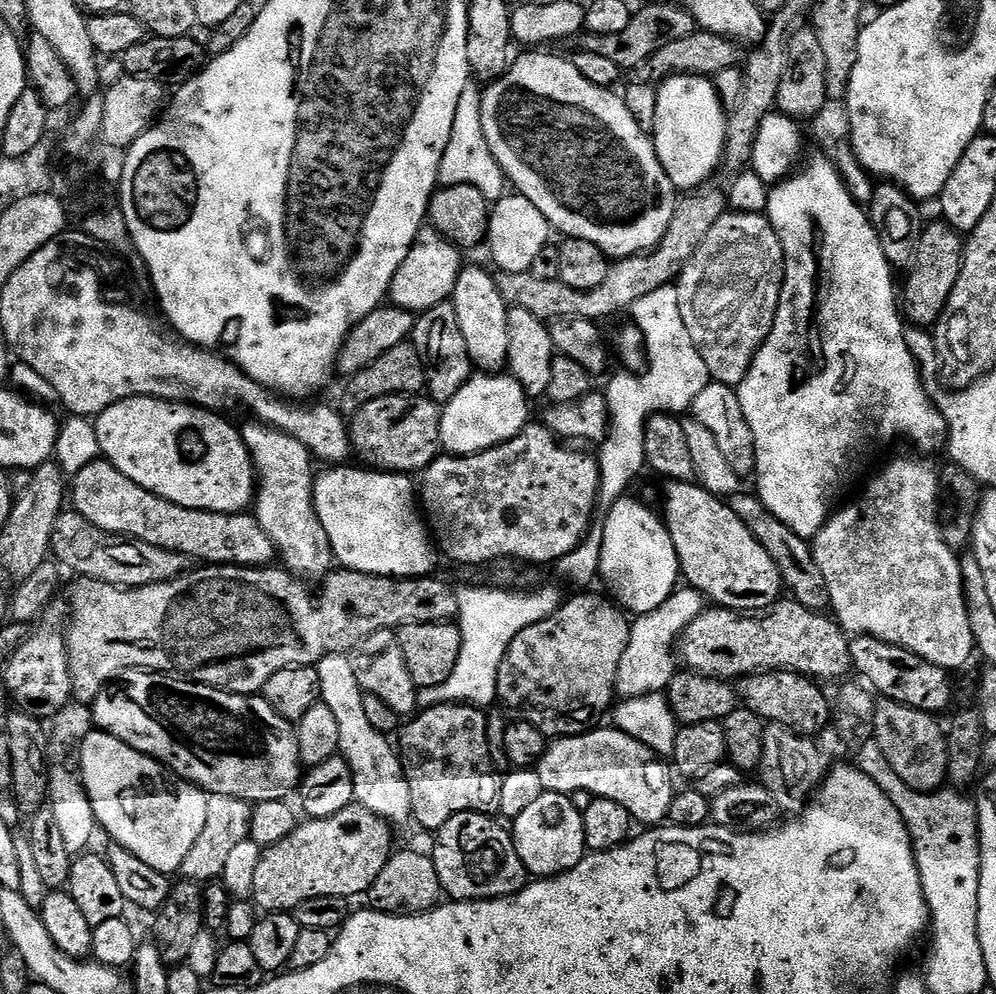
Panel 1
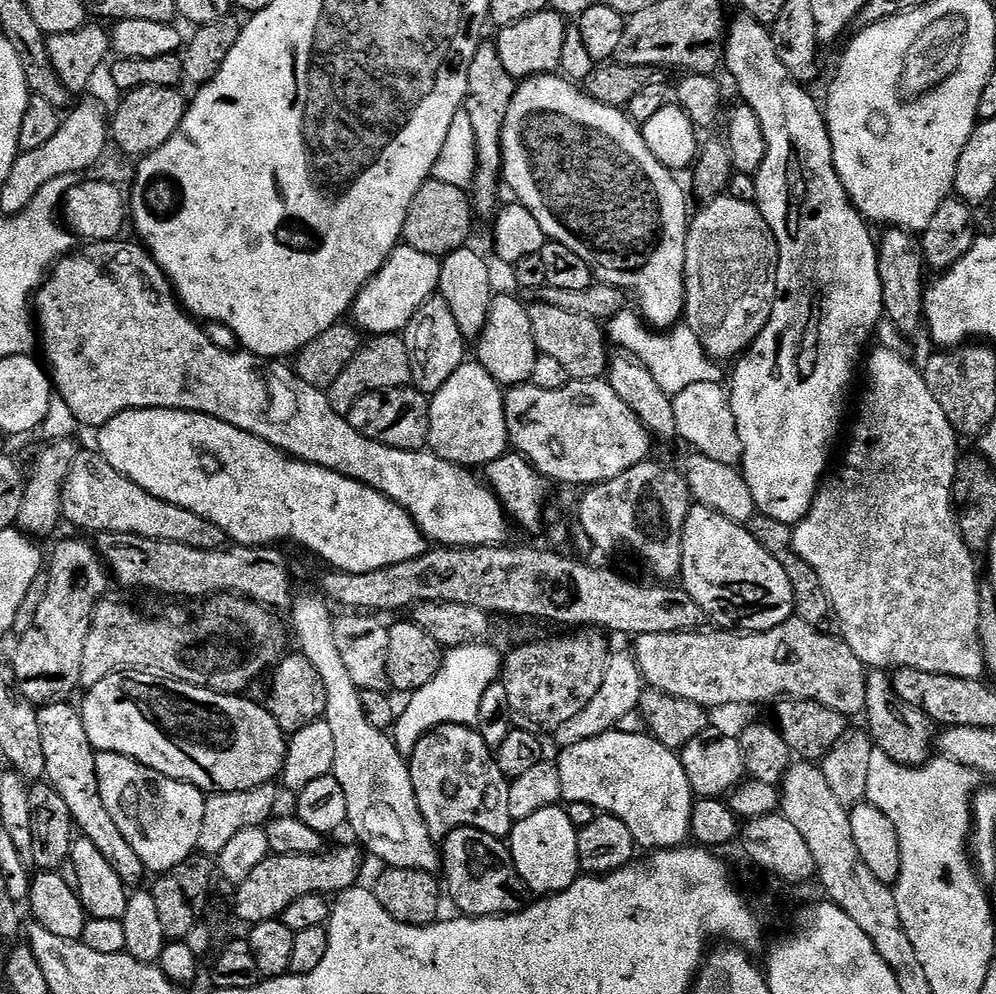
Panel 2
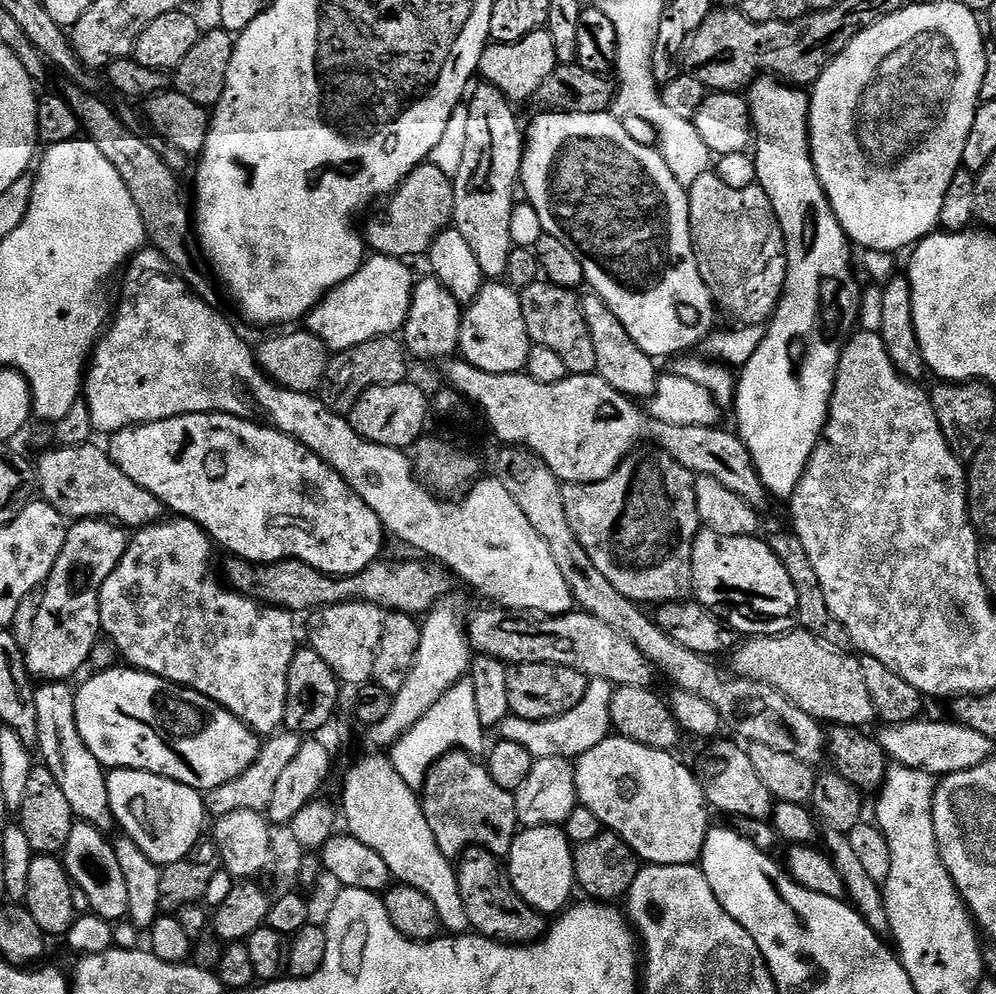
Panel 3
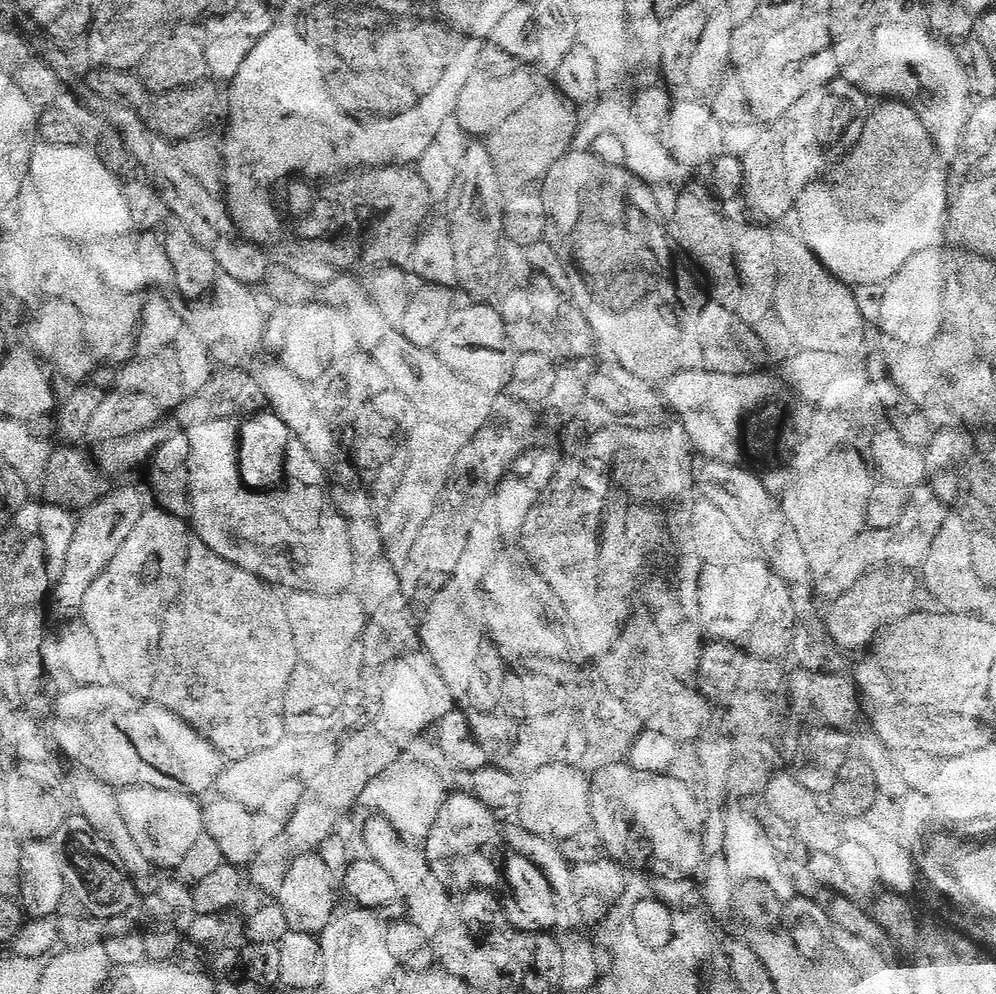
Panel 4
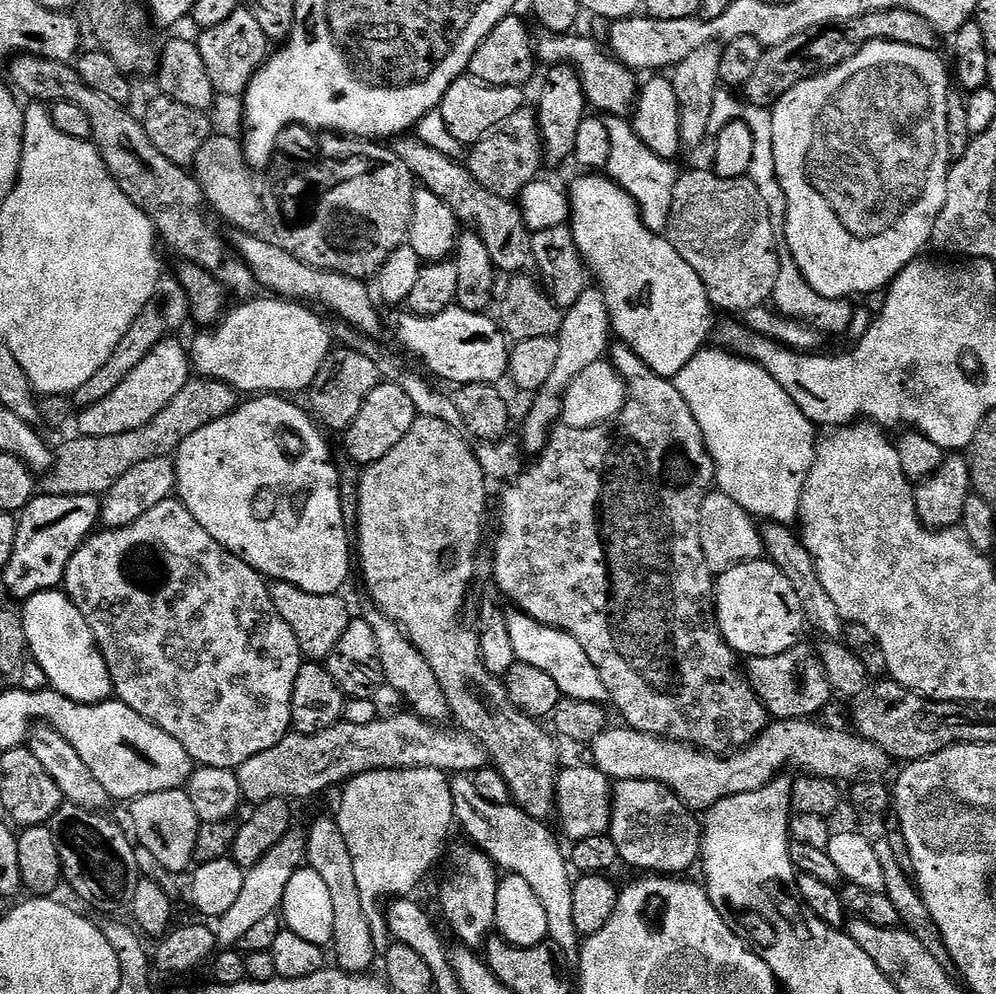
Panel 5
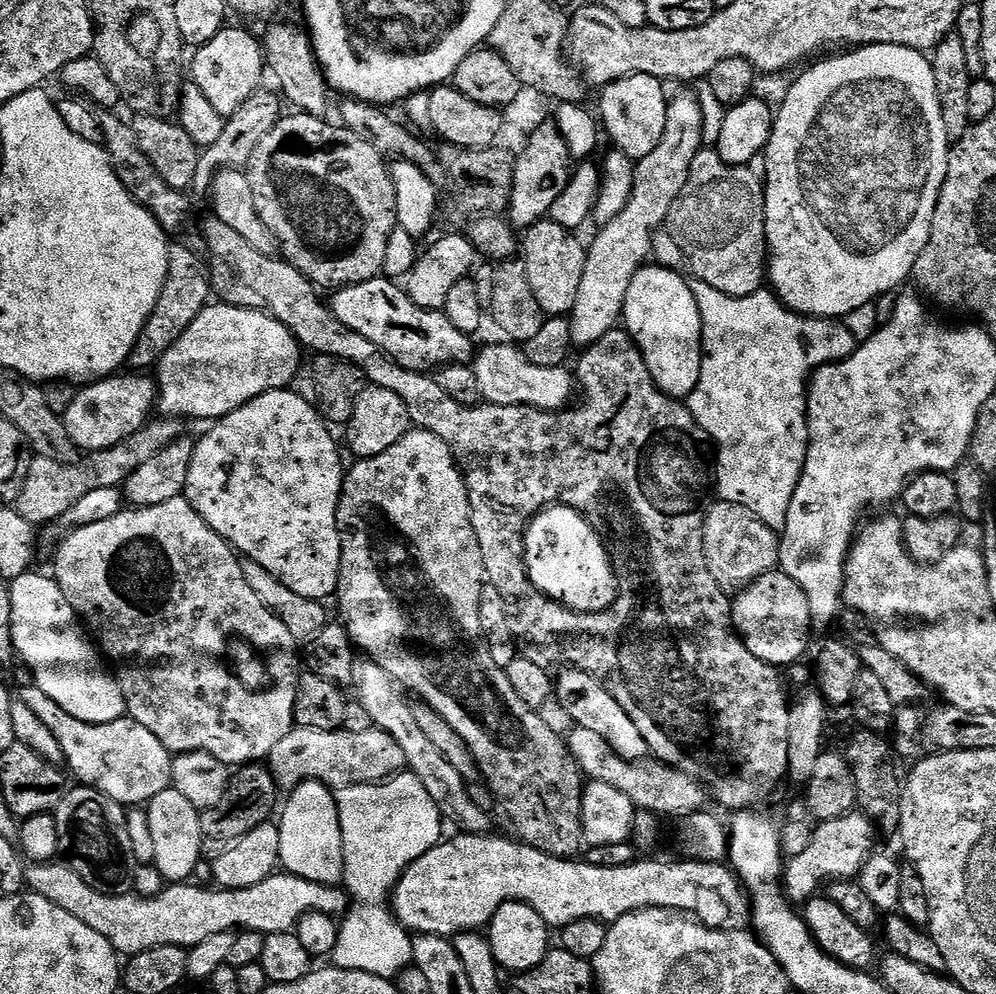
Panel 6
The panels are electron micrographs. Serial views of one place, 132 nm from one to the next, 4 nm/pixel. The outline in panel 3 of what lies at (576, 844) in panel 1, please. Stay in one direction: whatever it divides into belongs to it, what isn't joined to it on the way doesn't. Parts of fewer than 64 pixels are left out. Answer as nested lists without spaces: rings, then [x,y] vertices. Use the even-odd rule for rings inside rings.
[[[560,826],[524,828],[517,831],[514,842],[510,846],[506,857],[506,875],[509,882],[512,883],[512,889],[520,895],[529,907],[545,918],[552,918],[563,912],[565,908],[569,907],[570,901],[573,899],[573,897],[571,898],[572,888],[574,890],[577,887],[573,851],[573,845],[570,843],[565,829]]]

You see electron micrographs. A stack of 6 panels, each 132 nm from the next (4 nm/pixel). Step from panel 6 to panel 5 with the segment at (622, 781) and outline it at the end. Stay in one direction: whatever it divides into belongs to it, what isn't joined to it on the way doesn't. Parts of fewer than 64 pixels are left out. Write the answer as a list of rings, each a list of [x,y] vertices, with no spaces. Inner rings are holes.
[[[811,719],[777,720],[769,723],[756,740],[746,748],[731,754],[709,754],[675,740],[640,732],[636,728],[605,727],[591,741],[591,763],[613,781],[658,780],[665,788],[679,796],[693,810],[707,810],[719,800],[738,794],[750,794],[766,786],[785,771],[787,764],[800,768],[801,773],[837,782],[855,782],[866,774],[880,774],[890,763],[883,748],[855,731],[839,732],[836,728],[823,728]]]

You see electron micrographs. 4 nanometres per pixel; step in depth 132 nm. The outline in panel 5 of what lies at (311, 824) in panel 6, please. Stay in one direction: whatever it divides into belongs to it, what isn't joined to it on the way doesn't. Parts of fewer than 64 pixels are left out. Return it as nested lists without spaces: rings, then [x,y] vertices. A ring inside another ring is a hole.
[[[335,819],[320,820],[306,836],[306,860],[312,869],[322,874],[326,886],[330,889],[330,903],[334,906],[334,949],[339,967],[345,972],[367,973],[376,956],[377,941],[372,939],[372,931],[368,925],[368,915],[360,904],[358,882],[354,878],[354,866],[350,858],[350,850],[340,833]]]

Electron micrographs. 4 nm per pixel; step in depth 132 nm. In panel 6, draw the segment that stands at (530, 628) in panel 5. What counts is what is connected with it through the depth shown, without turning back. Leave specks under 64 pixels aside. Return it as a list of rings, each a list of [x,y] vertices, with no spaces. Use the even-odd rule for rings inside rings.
[[[568,666],[563,670],[565,672],[561,674],[560,680],[558,676],[555,681],[554,696],[565,707],[571,723],[575,727],[595,730],[597,734],[602,734],[602,738],[606,738],[609,748],[617,756],[633,762],[643,761],[649,755],[646,738],[638,734],[638,726],[634,726],[634,722],[630,722],[630,714],[626,714],[626,710],[622,710],[622,706],[614,702],[604,683],[597,676],[591,676],[589,672],[583,672],[575,666]]]

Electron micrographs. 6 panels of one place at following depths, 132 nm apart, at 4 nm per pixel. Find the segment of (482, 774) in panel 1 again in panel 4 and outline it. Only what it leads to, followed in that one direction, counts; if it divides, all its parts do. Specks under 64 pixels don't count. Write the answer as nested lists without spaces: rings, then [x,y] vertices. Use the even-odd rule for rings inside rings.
[[[453,791],[442,802],[430,834],[422,841],[424,857],[430,862],[430,870],[453,894],[463,894],[475,888],[499,889],[506,859],[506,836],[500,832],[497,813],[486,807],[471,791]]]

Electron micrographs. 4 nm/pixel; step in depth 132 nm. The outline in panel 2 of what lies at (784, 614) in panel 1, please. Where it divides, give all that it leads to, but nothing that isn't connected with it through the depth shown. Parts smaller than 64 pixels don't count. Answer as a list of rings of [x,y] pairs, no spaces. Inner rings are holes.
[[[799,618],[782,622],[782,626],[774,626],[774,630],[765,632],[708,631],[642,634],[635,637],[634,655],[645,685],[648,688],[664,691],[668,695],[674,695],[676,698],[698,703],[707,710],[728,702],[760,706],[763,700],[791,698],[818,702],[849,718],[855,718],[864,712],[868,676],[866,665],[839,635],[827,636],[827,631],[810,626]]]

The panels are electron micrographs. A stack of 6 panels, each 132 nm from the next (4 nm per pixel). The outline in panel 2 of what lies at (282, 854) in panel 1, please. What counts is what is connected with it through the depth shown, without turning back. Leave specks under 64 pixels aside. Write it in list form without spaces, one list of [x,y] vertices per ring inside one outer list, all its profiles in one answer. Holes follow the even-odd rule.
[[[329,847],[327,850],[317,852],[316,855],[311,856],[310,854],[286,854],[285,856],[274,856],[269,854],[266,859],[262,862],[258,862],[258,867],[250,873],[250,878],[246,878],[241,884],[235,889],[236,892],[236,916],[241,920],[245,926],[251,926],[253,924],[261,924],[267,920],[275,920],[283,917],[286,906],[290,906],[290,902],[294,902],[297,898],[303,898],[305,894],[339,894],[344,892],[347,888],[357,887],[358,881],[356,880],[360,876],[360,852],[359,847],[356,848],[332,848]]]

